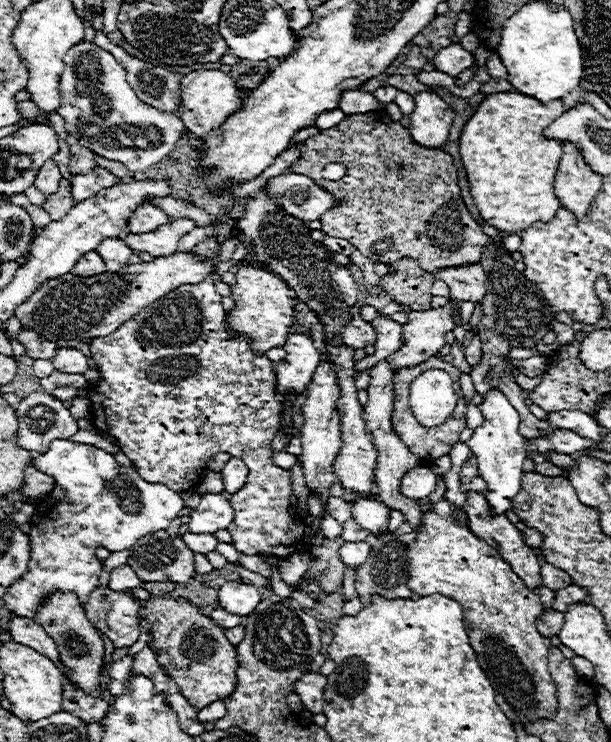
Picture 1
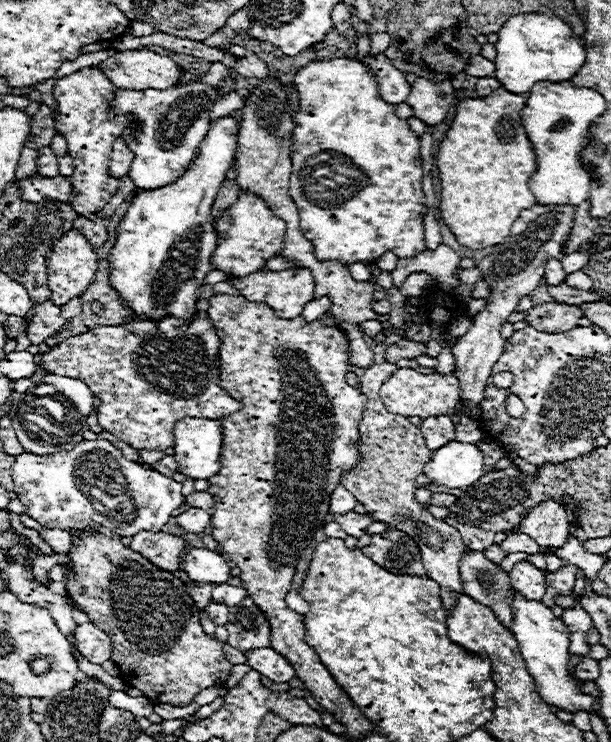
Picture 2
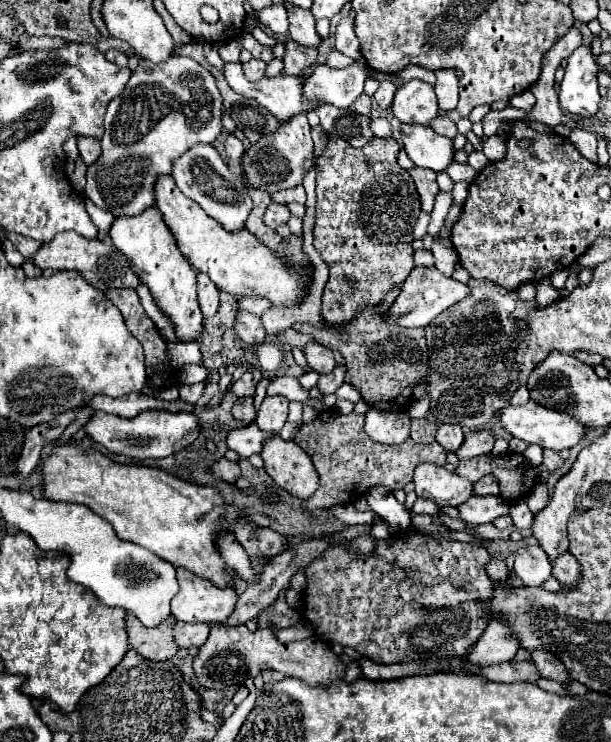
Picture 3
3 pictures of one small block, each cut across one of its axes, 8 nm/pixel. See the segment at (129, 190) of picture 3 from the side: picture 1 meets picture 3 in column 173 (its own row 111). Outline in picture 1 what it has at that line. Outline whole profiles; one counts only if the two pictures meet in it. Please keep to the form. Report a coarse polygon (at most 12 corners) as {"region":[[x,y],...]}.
{"region":[[82,42],[60,80],[68,134],[140,172],[184,134],[110,52]]}

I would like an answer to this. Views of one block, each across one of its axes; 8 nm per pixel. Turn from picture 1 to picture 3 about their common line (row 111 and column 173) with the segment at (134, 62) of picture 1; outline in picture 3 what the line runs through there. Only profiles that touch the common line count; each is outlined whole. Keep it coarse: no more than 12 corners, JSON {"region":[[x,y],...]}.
{"region":[[210,144],[172,162],[172,178],[226,230],[252,200]]}

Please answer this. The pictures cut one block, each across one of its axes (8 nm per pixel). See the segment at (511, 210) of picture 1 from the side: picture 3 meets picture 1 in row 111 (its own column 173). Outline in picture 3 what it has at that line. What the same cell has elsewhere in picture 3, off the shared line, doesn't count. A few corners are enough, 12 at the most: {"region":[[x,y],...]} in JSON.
{"region":[[56,446],[44,496],[120,540],[234,584],[216,552],[238,508],[164,470]]}

